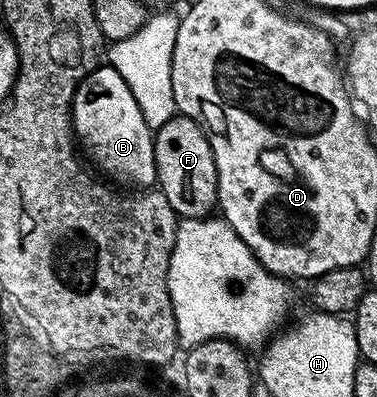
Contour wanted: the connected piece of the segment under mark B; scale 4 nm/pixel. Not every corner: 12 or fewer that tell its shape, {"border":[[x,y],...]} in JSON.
{"border":[[98,66],[73,132],[114,183],[157,186],[154,131],[131,88]]}

